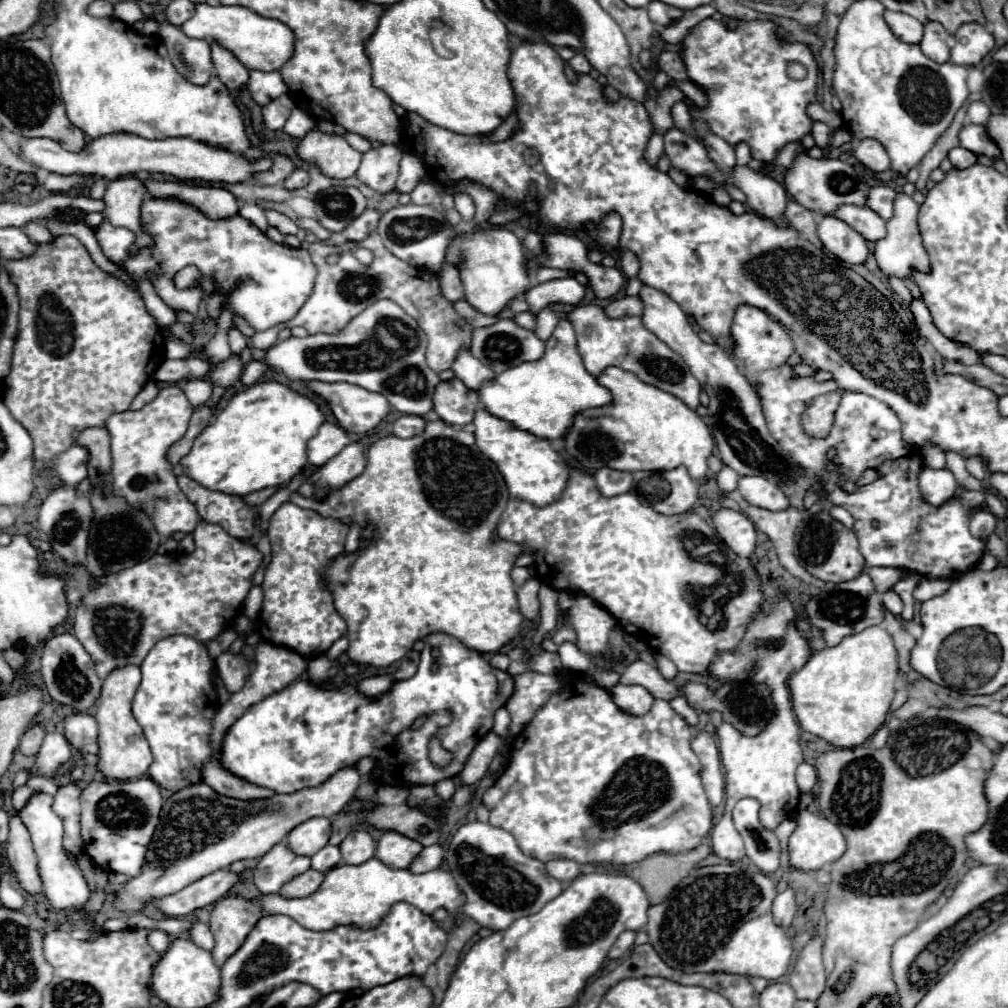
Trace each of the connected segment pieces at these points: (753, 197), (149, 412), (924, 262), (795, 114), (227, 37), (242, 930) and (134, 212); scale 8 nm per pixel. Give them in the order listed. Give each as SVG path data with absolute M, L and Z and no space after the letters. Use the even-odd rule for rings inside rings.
M734 166L734 186L738 186L746 198L748 206L762 218L772 220L776 226L790 226L784 212L786 212L786 190L782 184L772 180L768 174L752 172L748 166Z
M168 386L162 388L156 400L146 404L142 410L112 414L106 422L112 436L112 494L124 498L132 508L146 512L156 532L166 538L176 532L188 534L200 522L196 506L178 488L172 464L166 458L172 444L186 434L192 412L194 408L186 394L178 386Z
M900 192L896 196L896 202L894 202L894 216L886 222L886 228L888 228L888 234L884 240L878 240L874 244L874 256L876 256L876 262L880 266L880 270L886 274L886 276L896 276L896 278L912 278L914 276L914 270L918 272L924 272L928 274L930 272L930 262L928 262L928 254L926 254L926 248L922 244L922 236L920 236L920 230L918 230L918 204L912 200L912 196Z
M706 18L698 26L694 26L686 38L680 42L680 58L686 64L688 80L694 82L706 96L708 104L698 108L696 104L688 104L690 116L694 120L702 120L710 132L724 138L728 144L736 146L746 142L752 150L752 158L760 162L772 162L778 152L790 144L800 142L804 136L812 132L812 118L806 114L806 108L816 102L816 86L818 86L818 62L812 54L812 48L804 42L788 42L778 36L778 26L772 20L736 20L736 28L730 30L726 20ZM790 62L800 62L806 66L808 76L804 80L790 80L786 68Z
M196 4L194 16L182 24L182 32L190 38L218 42L220 46L230 50L248 70L280 70L280 66L294 52L294 34L286 24L262 18L244 6Z
M226 896L216 902L210 918L210 930L216 940L212 958L218 968L232 954L236 954L236 950L244 944L246 936L260 918L262 910L252 900L244 900L240 896Z
M112 180L104 194L104 218L116 226L126 226L140 234L140 206L144 200L146 188L140 180ZM130 218L130 220L128 220Z

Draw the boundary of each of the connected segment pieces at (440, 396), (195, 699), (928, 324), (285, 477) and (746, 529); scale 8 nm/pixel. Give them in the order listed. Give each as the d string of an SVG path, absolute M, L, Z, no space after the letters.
M458 378L440 382L434 390L434 410L452 426L466 426L474 420L480 398L474 390L466 388Z
M170 636L164 638L162 642L158 642L150 654L144 658L144 662L140 664L142 670L142 684L134 696L134 704L132 704L132 712L138 720L138 724L144 730L144 736L150 744L150 750L154 754L154 762L148 770L148 776L154 778L154 782L158 782L158 786L166 788L166 790L182 790L190 784L196 782L196 776L200 776L202 764L210 758L210 744L208 744L208 734L210 734L210 724L212 724L212 716L216 712L218 704L218 696L216 690L212 686L210 680L210 670L214 668L214 662L208 658L208 650L206 646L202 646L202 642L190 638L190 636Z
M912 300L912 306L910 306L912 314L914 314L914 320L916 320L916 326L920 330L920 336L924 336L940 356L944 356L946 360L956 360L956 362L962 362L962 364L978 364L982 360L982 354L968 348L968 346L962 346L960 342L954 342L950 338L946 338L932 322L932 316L926 308L926 304L922 300Z
M256 382L246 390L238 392L228 406L206 426L206 430L194 440L194 446L188 456L180 460L184 472L190 474L198 484L206 486L208 490L220 490L226 494L244 496L262 488L270 486L284 486L296 474L304 470L308 464L306 444L310 438L316 436L318 428L326 422L326 414L320 406L304 394L280 384L280 382Z
M718 508L712 510L712 522L718 536L724 540L726 546L730 546L730 550L742 556L750 556L756 546L758 534L746 514L734 512L730 508Z

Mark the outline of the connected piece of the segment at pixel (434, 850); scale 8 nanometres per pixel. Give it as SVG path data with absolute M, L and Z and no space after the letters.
M438 844L434 846L428 846L424 848L416 858L414 862L408 866L408 870L412 874L422 874L422 872L430 872L430 870L436 870L442 862L442 848Z

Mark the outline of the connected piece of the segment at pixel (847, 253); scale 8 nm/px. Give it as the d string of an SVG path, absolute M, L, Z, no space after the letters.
M824 216L818 222L818 238L822 240L824 248L848 264L864 264L868 256L866 240L846 222L838 220L836 216Z

